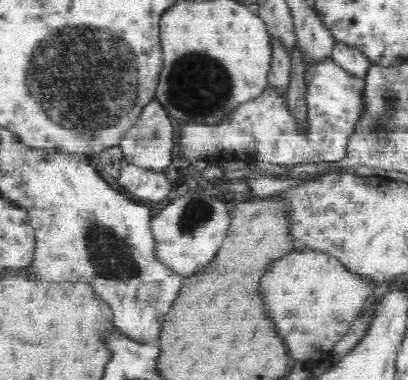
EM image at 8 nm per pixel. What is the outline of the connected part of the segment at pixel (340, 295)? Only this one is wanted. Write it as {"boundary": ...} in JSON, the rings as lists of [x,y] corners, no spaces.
{"boundary":[[[295,250],[273,260],[259,278],[257,288],[265,308],[265,318],[269,320],[275,334],[283,340],[289,354],[295,356],[295,360],[307,361],[317,350],[331,351],[334,344],[351,330],[366,298],[373,293],[373,287],[369,287],[358,276],[345,272],[337,262],[338,260],[333,260],[330,254],[321,254],[313,250]]]}

